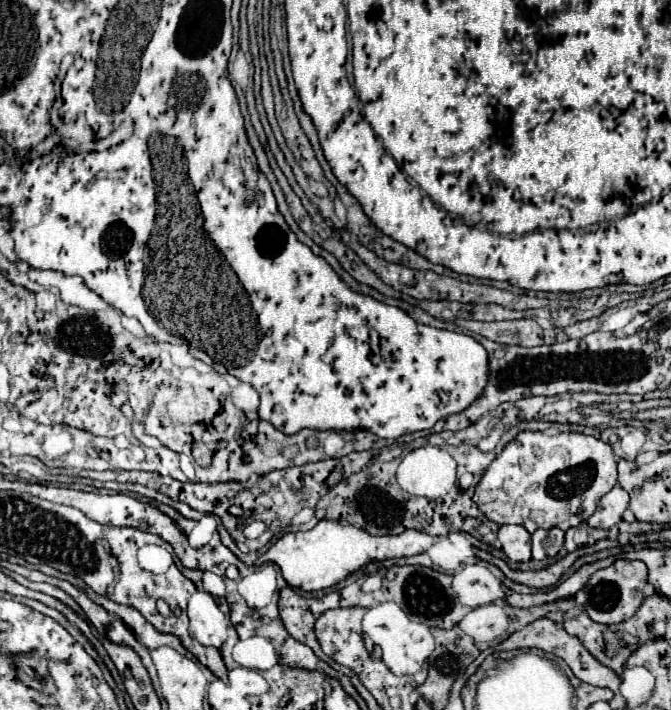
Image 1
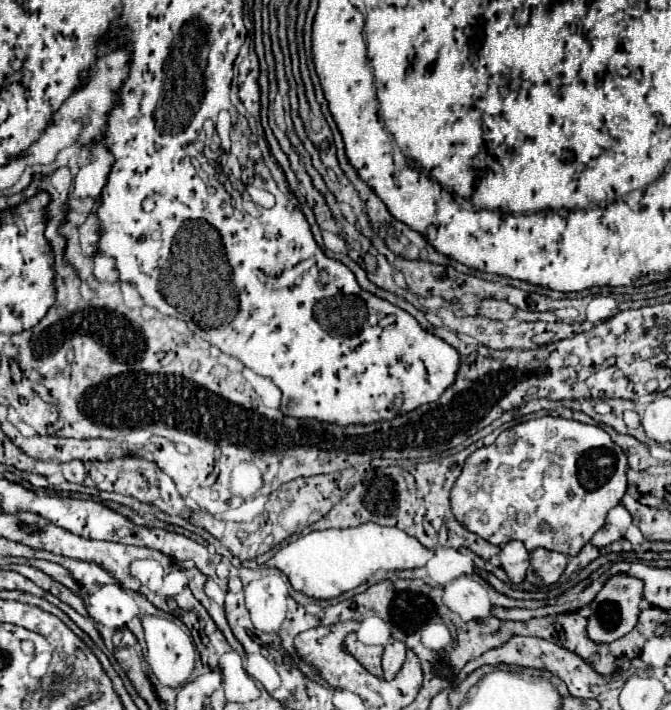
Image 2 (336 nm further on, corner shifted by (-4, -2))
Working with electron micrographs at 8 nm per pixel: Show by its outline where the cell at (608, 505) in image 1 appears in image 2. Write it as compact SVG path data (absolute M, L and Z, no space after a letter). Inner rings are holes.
M617 505L617 507L613 507L609 513L607 513L607 521L605 521L605 525L603 525L603 529L599 529L595 535L593 535L593 539L591 539L591 543L595 545L595 547L607 547L607 545L611 545L613 541L619 541L619 539L623 539L623 535L625 535L625 531L627 531L627 527L631 525L631 515L629 515L629 511L623 507L623 505Z

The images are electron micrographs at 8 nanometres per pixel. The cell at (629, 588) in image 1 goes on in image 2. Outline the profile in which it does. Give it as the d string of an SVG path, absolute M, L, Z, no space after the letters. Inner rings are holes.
M615 575L611 577L605 587L599 591L595 601L591 603L591 617L587 625L587 635L595 643L611 643L615 639L621 639L627 635L635 625L639 617L639 601L643 599L643 581L627 575Z

